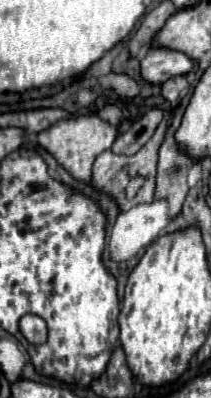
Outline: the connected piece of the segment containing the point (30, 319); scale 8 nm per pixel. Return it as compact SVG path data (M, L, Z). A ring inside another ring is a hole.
M25 315L19 321L19 327L29 343L35 343L35 345L39 343L39 317L37 315Z

